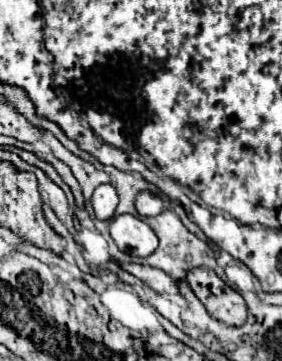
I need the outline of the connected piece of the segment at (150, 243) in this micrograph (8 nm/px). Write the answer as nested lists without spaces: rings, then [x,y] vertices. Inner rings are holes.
[[[117,215],[111,219],[109,229],[115,245],[133,257],[147,257],[157,249],[157,235],[139,217]]]

